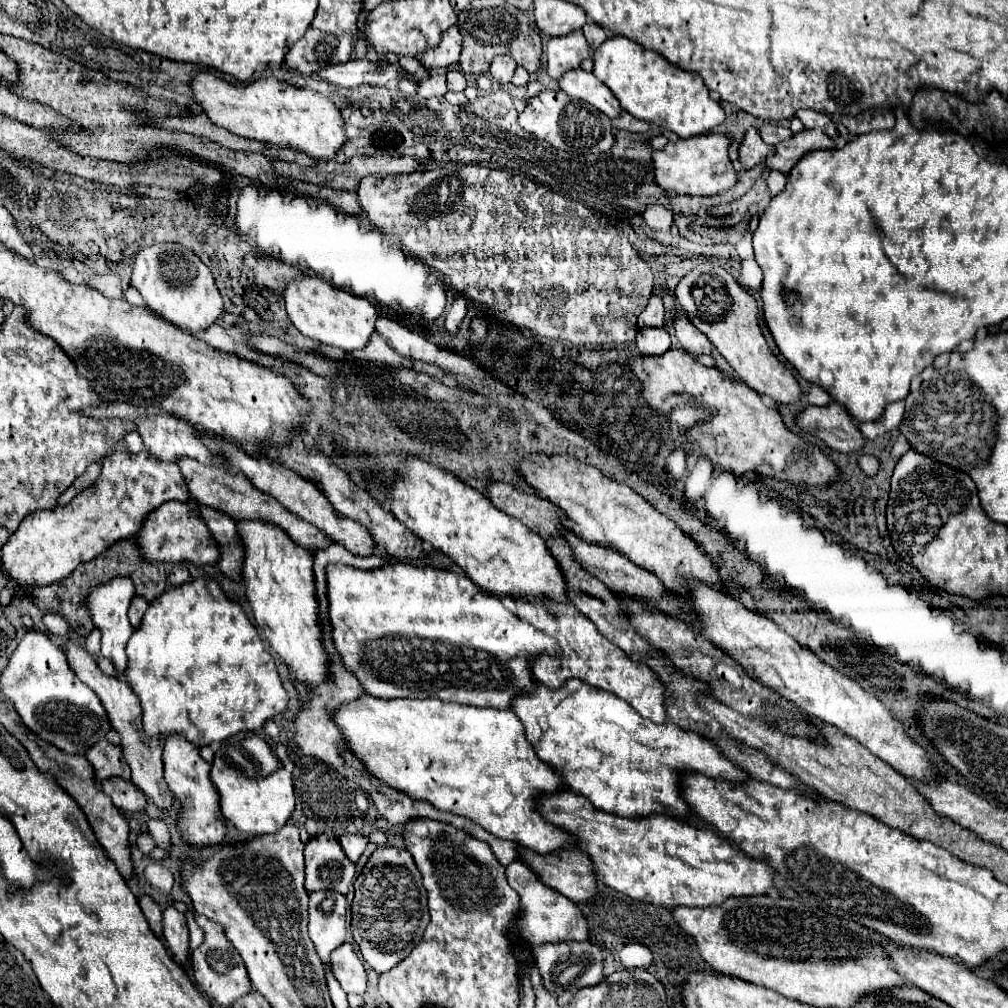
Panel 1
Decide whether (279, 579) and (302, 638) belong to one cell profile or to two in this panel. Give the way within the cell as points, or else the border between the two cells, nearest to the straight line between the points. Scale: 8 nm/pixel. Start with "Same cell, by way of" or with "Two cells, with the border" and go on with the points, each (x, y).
Same cell, by way of (284, 574), (299, 600), (299, 636)

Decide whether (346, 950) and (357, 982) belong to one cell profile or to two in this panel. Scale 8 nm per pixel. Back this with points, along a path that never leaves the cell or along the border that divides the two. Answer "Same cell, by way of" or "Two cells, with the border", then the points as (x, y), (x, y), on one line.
Same cell, by way of (358, 977)

